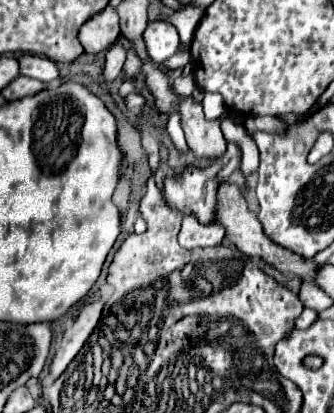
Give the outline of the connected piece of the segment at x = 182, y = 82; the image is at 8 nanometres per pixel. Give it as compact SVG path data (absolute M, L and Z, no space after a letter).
M188 75L188 77L178 77L178 79L174 81L174 91L176 91L178 95L192 95L194 89L196 89L196 83L194 83L192 75Z

